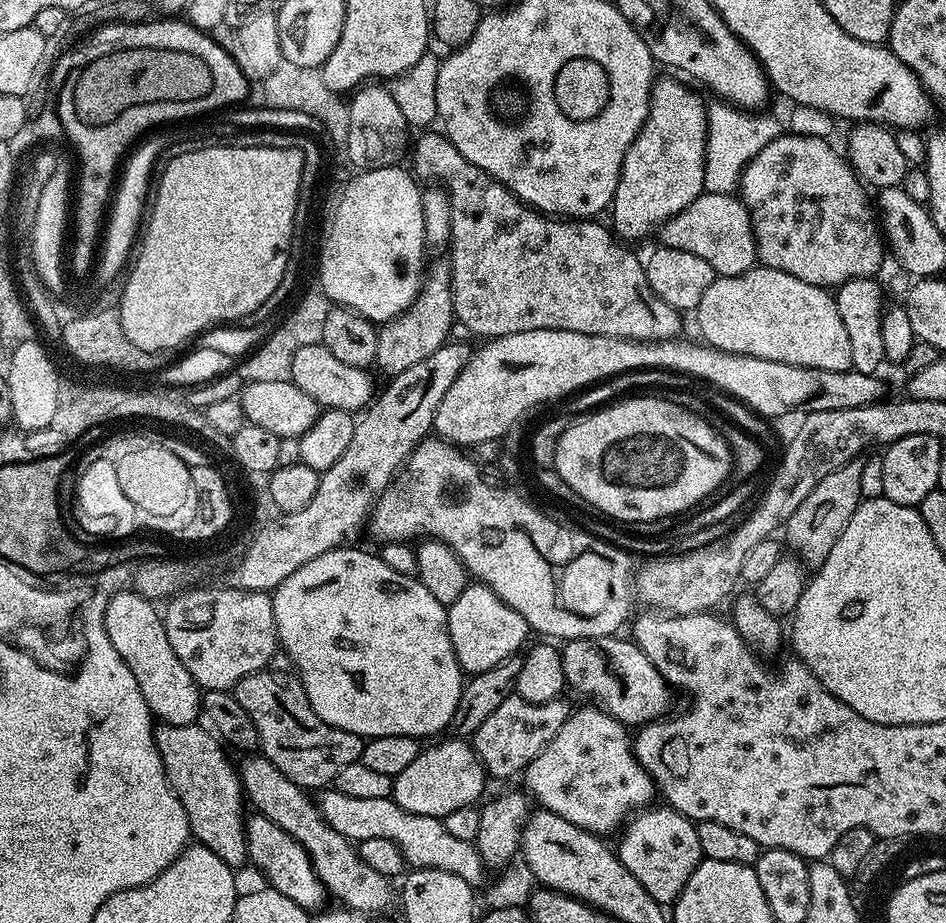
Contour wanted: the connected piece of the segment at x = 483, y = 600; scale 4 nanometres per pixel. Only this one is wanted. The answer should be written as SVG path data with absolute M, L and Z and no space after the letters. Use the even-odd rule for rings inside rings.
M483 582L468 583L458 602L447 605L447 609L450 640L465 673L490 670L490 666L498 666L498 662L517 655L529 643L528 620Z

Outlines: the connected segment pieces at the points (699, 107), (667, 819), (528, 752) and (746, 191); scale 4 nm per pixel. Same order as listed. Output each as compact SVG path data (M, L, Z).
M657 79L652 90L652 105L648 111L646 122L634 138L630 150L626 150L626 158L622 162L620 181L612 199L610 228L621 241L640 240L643 236L655 233L664 227L664 223L674 218L690 202L700 197L704 186L704 155L706 154L706 138L708 137L708 109L705 101L700 101L696 92L691 92L684 84L676 80Z
M648 806L637 811L623 825L619 833L618 855L622 864L642 882L651 898L656 899L660 905L671 906L676 903L686 882L690 882L690 874L694 874L705 855L702 842L698 842L698 830L693 821L670 807L656 807Z
M512 695L478 726L478 730L473 732L470 743L476 756L484 766L485 773L489 777L497 776L504 780L507 776L519 777L524 769L542 754L542 750L562 730L562 726L568 720L570 707L564 698L557 698L545 704L535 704L526 702L521 696Z
M782 134L744 167L738 192L752 213L759 263L765 268L794 274L794 278L802 278L802 282L832 290L859 276L875 277L884 252L886 256L886 241L873 205L871 208L864 197L861 179L849 161L841 153L840 157L830 145L828 140Z

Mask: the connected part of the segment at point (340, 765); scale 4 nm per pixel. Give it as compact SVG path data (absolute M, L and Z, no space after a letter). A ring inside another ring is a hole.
M295 671L255 672L242 678L235 686L234 695L242 702L242 710L250 714L250 722L258 730L258 748L267 760L274 762L286 778L305 790L323 789L331 785L346 766L360 763L366 743L365 737L346 730L331 728L310 706L306 690Z

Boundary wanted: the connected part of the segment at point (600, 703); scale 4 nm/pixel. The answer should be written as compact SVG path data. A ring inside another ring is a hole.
M619 635L599 636L598 638L578 638L569 640L563 645L560 657L564 671L564 683L567 691L573 692L578 699L584 700L591 707L610 714L625 726L643 726L649 720L656 720L665 715L664 695L670 692L670 685L658 674L654 662L646 658L646 654L631 639L620 640Z

